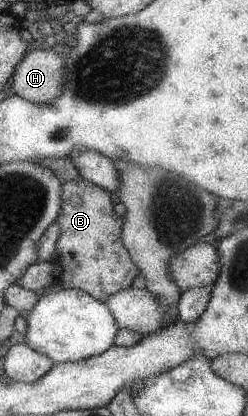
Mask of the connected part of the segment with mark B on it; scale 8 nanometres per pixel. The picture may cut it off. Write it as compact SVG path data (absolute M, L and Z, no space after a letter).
M78 179L72 184L62 182L61 203L58 216L55 221L58 223L60 234L55 242L55 253L53 259L62 269L57 279L63 290L75 288L88 293L97 301L105 302L106 299L119 290L128 288L133 278L138 275L137 266L131 261L127 250L123 247L120 236L123 218L115 215L111 205L110 193L101 186Z

